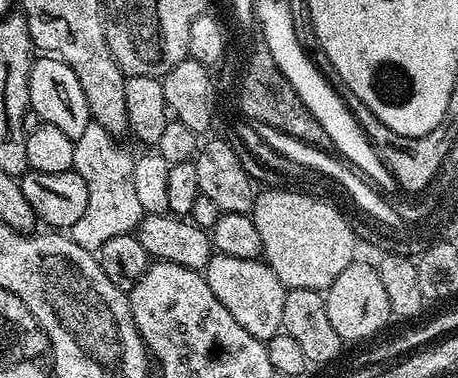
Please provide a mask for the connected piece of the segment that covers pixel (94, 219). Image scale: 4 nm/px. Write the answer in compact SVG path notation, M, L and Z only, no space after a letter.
M92 122L74 145L72 170L85 179L89 203L86 204L86 213L74 223L69 236L79 247L94 254L107 240L121 234L132 234L146 215L134 188L134 154L117 145L116 141L114 134Z

